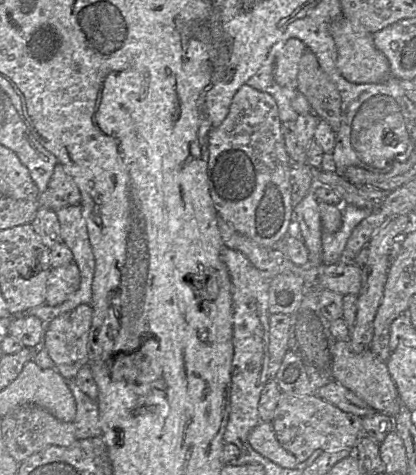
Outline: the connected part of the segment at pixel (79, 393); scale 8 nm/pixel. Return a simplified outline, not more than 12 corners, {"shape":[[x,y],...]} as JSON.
{"shape":[[73,380],[76,439],[101,437],[97,402]]}

